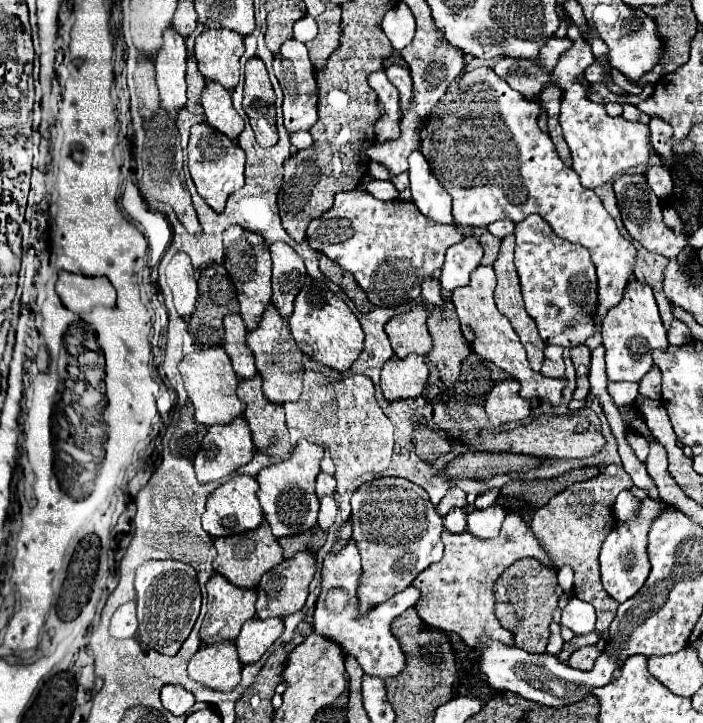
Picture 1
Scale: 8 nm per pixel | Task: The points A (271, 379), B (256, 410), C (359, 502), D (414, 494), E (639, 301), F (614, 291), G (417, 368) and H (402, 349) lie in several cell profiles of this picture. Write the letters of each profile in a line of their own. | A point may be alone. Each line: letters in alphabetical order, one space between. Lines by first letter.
A
B
C D
E
F
G
H

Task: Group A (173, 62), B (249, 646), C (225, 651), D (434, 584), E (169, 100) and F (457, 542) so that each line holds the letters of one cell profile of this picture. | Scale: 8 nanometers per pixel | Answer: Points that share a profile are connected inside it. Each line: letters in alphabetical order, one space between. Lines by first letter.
A E
B
C
D F

